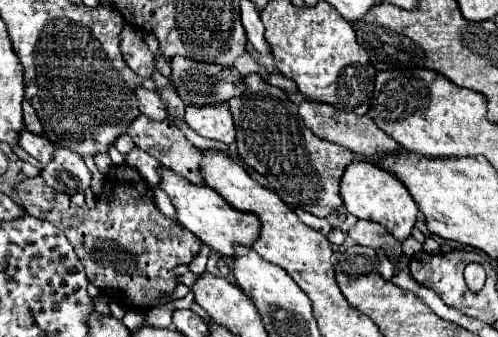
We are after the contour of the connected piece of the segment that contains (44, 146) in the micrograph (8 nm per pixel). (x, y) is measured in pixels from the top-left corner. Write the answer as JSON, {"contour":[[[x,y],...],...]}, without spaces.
{"contour":[[[23,128],[19,142],[23,150],[27,150],[33,158],[41,162],[41,166],[47,166],[51,162],[51,156],[55,154],[55,146],[45,136],[35,136],[27,128]]]}

